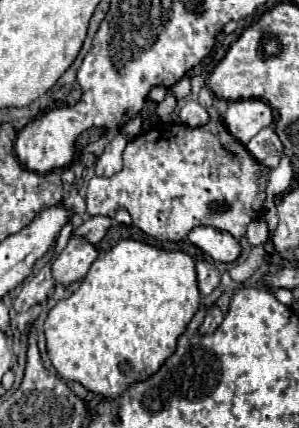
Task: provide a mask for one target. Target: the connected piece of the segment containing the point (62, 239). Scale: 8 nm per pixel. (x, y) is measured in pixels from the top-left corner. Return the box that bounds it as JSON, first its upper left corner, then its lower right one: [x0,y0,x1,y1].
[55,222,73,255]

